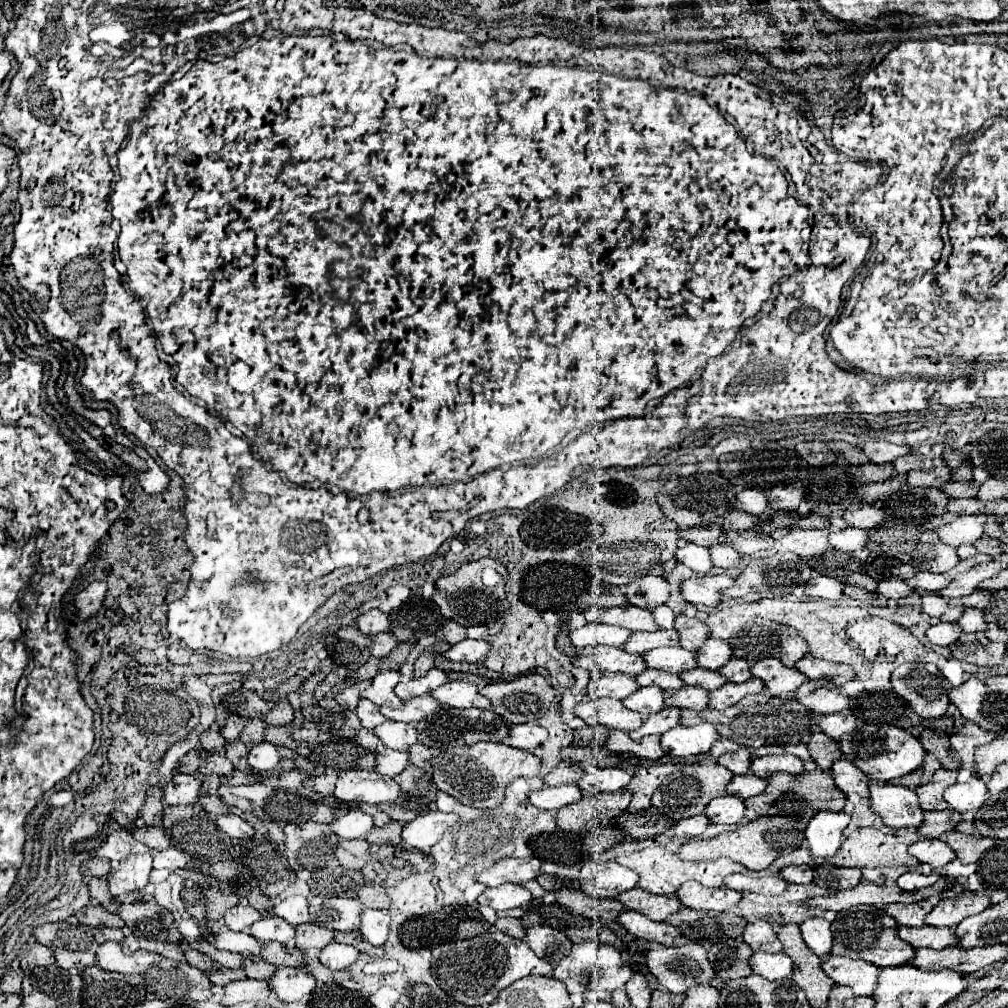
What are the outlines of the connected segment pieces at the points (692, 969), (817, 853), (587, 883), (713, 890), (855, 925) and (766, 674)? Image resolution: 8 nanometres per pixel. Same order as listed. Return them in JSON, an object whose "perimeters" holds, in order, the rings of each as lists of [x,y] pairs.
{"perimeters":[[[[649,941],[649,943],[643,943],[641,953],[645,955],[649,971],[655,975],[661,989],[665,989],[665,991],[685,993],[685,989],[689,989],[689,985],[703,985],[713,979],[713,967],[711,967],[711,963],[707,959],[707,951],[701,943],[689,941],[679,947],[665,947],[665,945],[657,945],[657,943]]],[[[821,811],[811,817],[805,839],[809,843],[809,851],[813,857],[831,857],[841,847],[841,833],[849,825],[849,815]]],[[[587,861],[579,875],[581,889],[591,897],[615,899],[619,893],[637,887],[637,873],[615,861]]],[[[687,881],[677,891],[681,903],[691,909],[711,909],[711,911],[729,911],[743,897],[741,891],[727,887],[705,887],[697,881]]],[[[857,905],[853,909],[845,909],[837,913],[837,919],[831,923],[833,933],[833,955],[845,955],[851,959],[863,959],[875,963],[879,967],[897,967],[905,965],[915,957],[915,949],[897,937],[897,921],[889,917],[883,909],[873,905]]],[[[759,659],[751,667],[751,673],[753,677],[759,677],[765,683],[767,691],[775,697],[791,697],[801,687],[801,683],[807,681],[799,669],[789,669],[777,659]]]]}

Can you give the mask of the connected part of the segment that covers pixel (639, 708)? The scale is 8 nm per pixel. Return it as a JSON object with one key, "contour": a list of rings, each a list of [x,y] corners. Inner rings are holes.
{"contour":[[[639,687],[633,695],[629,695],[623,703],[627,709],[641,713],[643,717],[649,717],[653,713],[659,713],[665,709],[665,691],[657,687]]]}

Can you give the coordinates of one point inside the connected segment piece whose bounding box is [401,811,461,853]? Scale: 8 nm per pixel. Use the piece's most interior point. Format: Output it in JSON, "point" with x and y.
{"point":[423,833]}

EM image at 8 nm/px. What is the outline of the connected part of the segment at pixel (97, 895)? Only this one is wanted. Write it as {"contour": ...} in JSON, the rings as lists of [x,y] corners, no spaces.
{"contour":[[[91,877],[91,879],[87,881],[87,885],[89,885],[89,895],[91,895],[97,903],[109,905],[109,903],[115,901],[113,895],[109,893],[109,887],[105,885],[105,879],[103,879],[103,877]]]}

